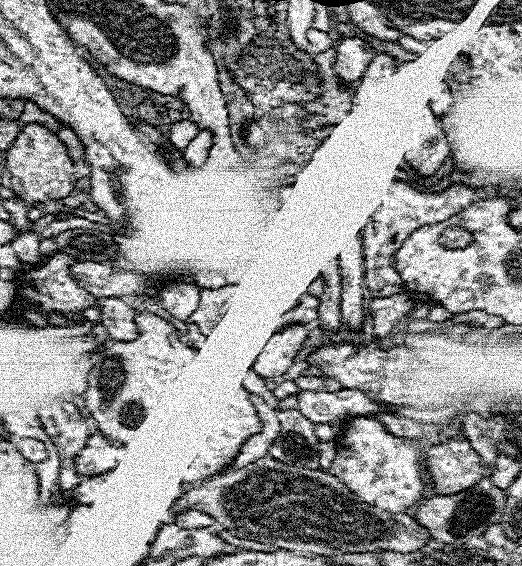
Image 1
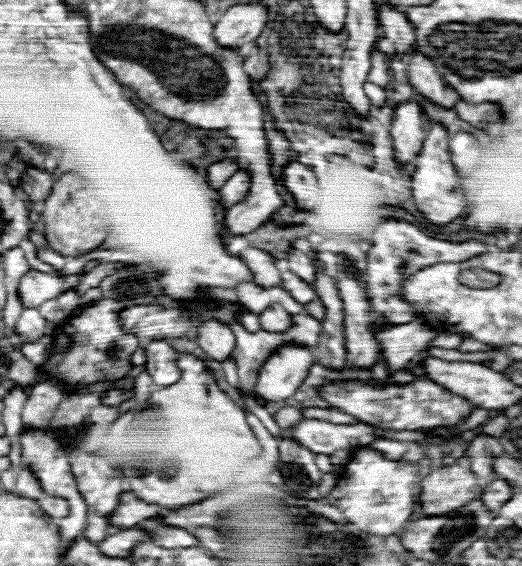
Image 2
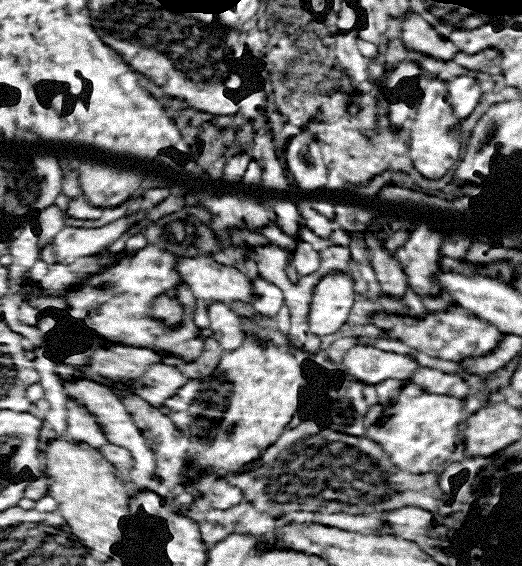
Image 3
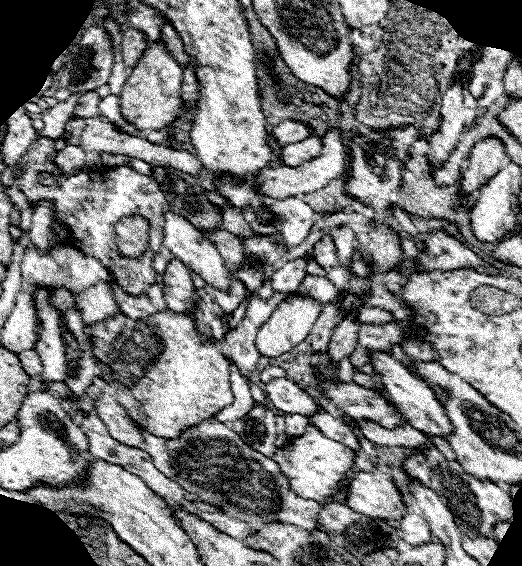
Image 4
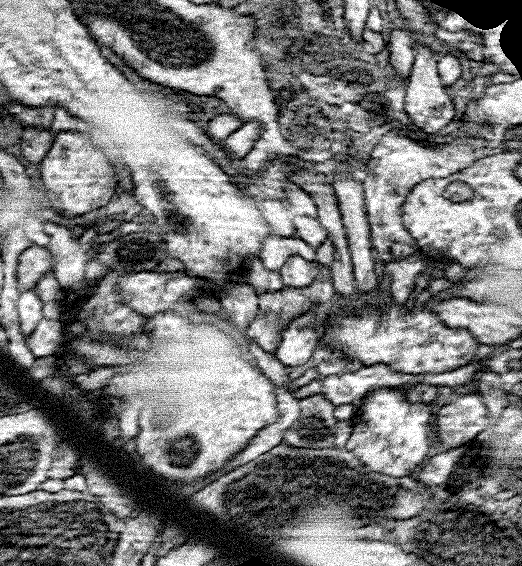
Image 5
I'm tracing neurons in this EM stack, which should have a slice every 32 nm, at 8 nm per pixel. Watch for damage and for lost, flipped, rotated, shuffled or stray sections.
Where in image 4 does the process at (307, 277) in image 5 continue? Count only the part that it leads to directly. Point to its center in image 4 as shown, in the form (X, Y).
(291, 277)

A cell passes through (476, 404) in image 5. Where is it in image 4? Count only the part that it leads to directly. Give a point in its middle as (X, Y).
(367, 495)

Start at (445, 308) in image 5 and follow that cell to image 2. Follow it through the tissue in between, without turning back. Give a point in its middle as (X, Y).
(487, 388)

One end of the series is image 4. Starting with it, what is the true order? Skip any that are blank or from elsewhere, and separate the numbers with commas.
4, 3, 2, 1, 5

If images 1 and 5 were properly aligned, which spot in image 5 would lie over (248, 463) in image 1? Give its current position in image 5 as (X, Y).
(260, 454)

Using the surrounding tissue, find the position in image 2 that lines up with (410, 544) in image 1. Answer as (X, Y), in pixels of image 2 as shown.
(399, 565)

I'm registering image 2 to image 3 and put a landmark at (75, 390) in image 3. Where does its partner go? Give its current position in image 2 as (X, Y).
(33, 448)

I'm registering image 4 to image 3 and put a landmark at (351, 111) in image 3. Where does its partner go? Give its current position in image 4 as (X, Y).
(436, 150)

